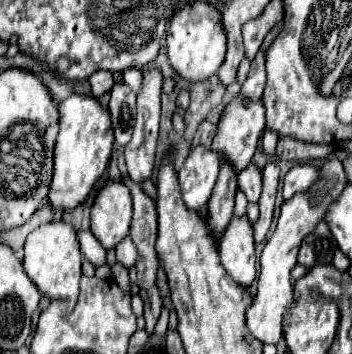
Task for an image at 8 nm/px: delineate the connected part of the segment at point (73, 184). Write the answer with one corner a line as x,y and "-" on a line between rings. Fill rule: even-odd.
75,93
59,103
59,135
55,143
55,167
49,199
53,207
75,209
85,201
95,183
103,177
113,151
113,125
109,109
93,95

